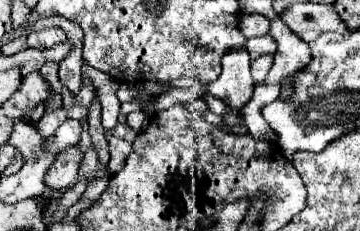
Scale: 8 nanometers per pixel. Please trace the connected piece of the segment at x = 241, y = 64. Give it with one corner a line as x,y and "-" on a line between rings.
246,46
234,48
234,52
226,52
226,56
222,56
222,74
212,84
203,84
199,80
183,77
173,80
170,85
178,88
202,89
224,100
232,108
232,112
236,112
250,100
254,92
250,76
250,54

